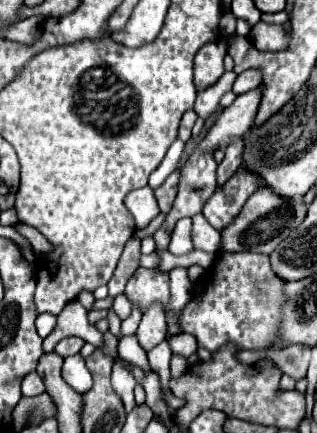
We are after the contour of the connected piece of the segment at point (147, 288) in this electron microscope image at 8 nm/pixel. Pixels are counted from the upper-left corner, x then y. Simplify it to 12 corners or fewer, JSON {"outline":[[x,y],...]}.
{"outline":[[136,269],[126,297],[146,309],[170,297],[168,275]]}

